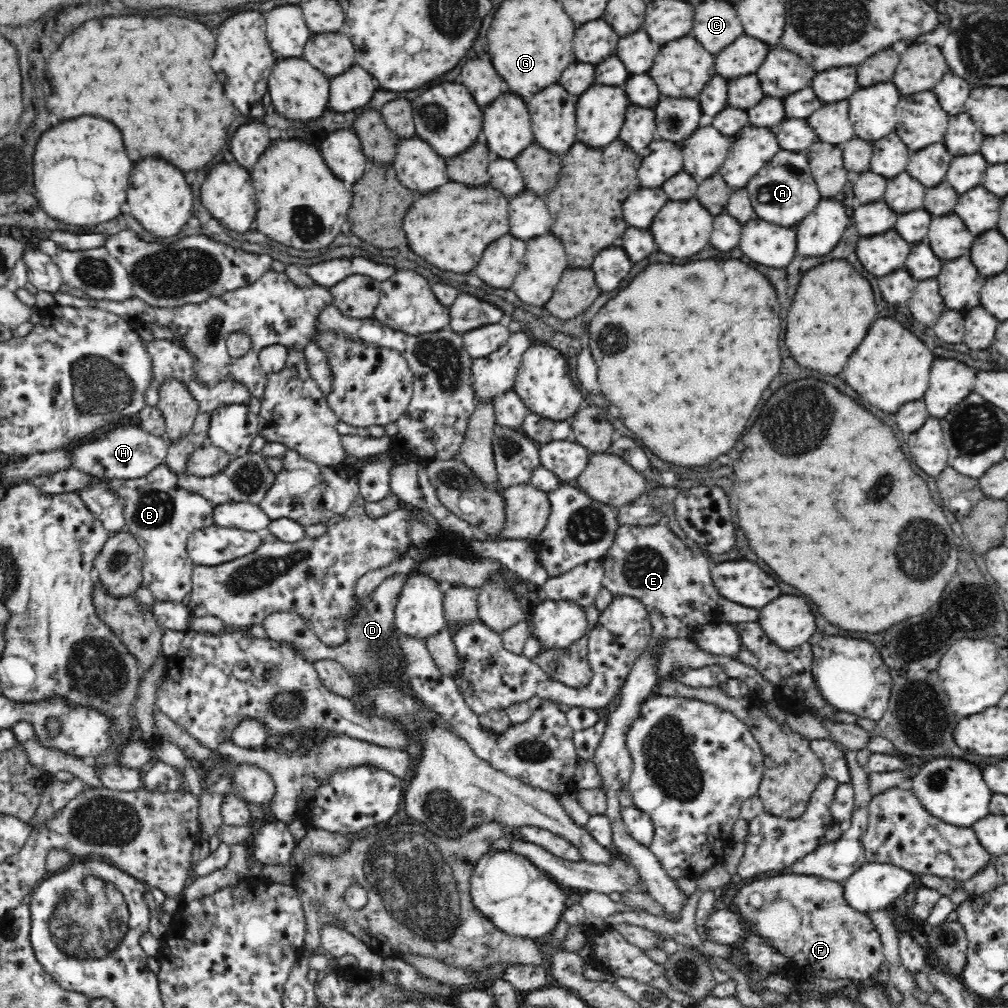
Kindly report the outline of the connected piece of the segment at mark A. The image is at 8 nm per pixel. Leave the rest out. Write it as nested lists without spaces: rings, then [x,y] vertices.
[[[779,150],[769,162],[745,184],[751,205],[758,219],[774,224],[795,226],[810,214],[821,201],[821,194],[811,173],[808,157],[798,152]]]

